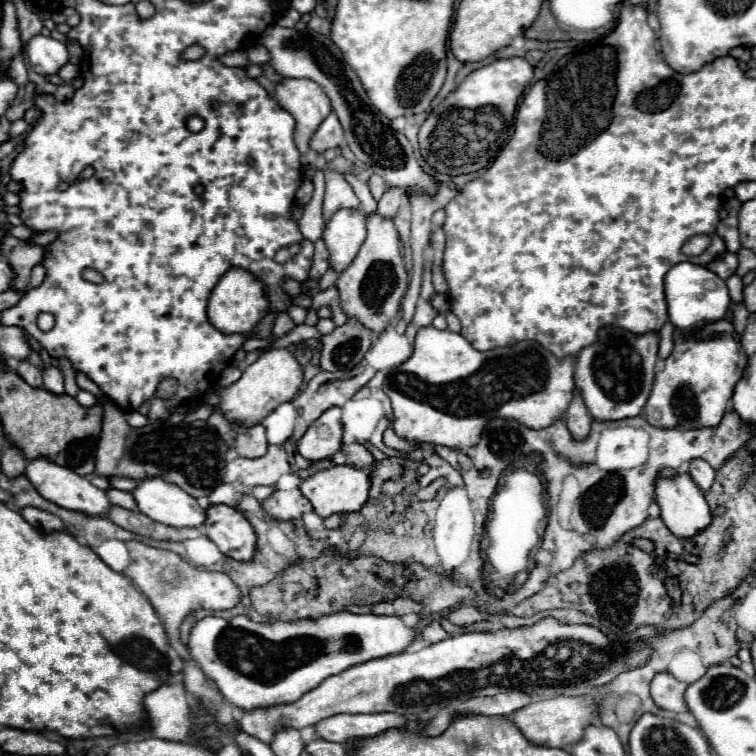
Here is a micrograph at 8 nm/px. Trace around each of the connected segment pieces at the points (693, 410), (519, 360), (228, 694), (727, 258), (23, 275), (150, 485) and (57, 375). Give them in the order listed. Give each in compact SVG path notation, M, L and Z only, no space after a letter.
M728 319L704 325L690 339L682 339L676 331L674 351L664 361L664 369L656 373L652 393L644 407L644 419L658 429L718 427L730 409L734 385L742 379L746 363L748 357Z
M424 327L416 335L414 353L408 361L392 369L384 381L384 393L392 401L392 429L400 439L414 443L444 445L448 449L464 449L478 445L482 431L490 419L514 419L528 429L544 429L564 417L574 399L574 361L558 361L536 341L522 341L514 349L494 349L480 353L460 333Z
M334 613L314 621L296 623L254 623L248 617L204 617L190 633L188 649L202 665L202 671L222 695L242 711L290 705L306 691L318 687L324 679L342 673L350 665L370 659L402 653L414 641L414 629L406 627L400 617Z
M724 253L722 257L718 257L718 261L712 261L708 265L720 279L728 279L736 273L736 267L738 267L738 257L734 253Z
M6 237L2 241L2 251L4 251L8 263L12 265L14 275L16 275L12 289L24 289L28 279L30 279L32 267L44 261L48 247L30 245L28 241L22 241L22 239L16 239L16 237Z
M160 477L140 481L132 495L138 503L138 509L162 525L200 527L206 523L206 509L202 509L186 491L166 483Z
M56 367L44 369L44 389L54 393L54 395L64 393L64 379L62 379L62 373Z

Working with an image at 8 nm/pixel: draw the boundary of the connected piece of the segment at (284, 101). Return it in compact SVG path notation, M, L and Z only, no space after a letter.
M282 79L276 85L276 101L296 119L296 147L308 151L312 133L332 111L324 89L310 79Z

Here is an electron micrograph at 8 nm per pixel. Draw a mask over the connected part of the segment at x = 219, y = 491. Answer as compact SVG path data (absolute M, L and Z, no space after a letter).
M224 483L220 487L216 487L206 499L210 499L208 505L230 505L230 507L238 507L238 501L242 499L242 493L230 485L230 483Z

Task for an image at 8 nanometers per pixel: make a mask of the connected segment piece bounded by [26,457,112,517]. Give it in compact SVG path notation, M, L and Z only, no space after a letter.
M44 457L34 459L34 461L28 463L26 477L30 479L30 483L36 487L36 491L44 499L48 499L48 501L52 501L58 507L64 507L68 511L78 511L78 513L84 513L84 515L90 515L90 517L106 517L110 507L112 507L108 495L104 491L100 491L98 487L94 487L86 477L76 475L72 469L54 465L48 459L44 459Z

